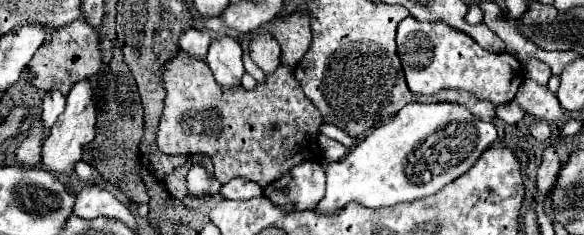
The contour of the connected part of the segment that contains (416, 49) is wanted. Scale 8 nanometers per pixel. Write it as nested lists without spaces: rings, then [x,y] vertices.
[[[406,17],[398,25],[396,45],[406,83],[416,95],[432,95],[440,89],[466,89],[478,99],[504,105],[514,99],[524,81],[522,65],[516,57],[510,53],[484,51],[476,41],[470,41],[464,33],[446,29],[446,25],[426,25]]]

